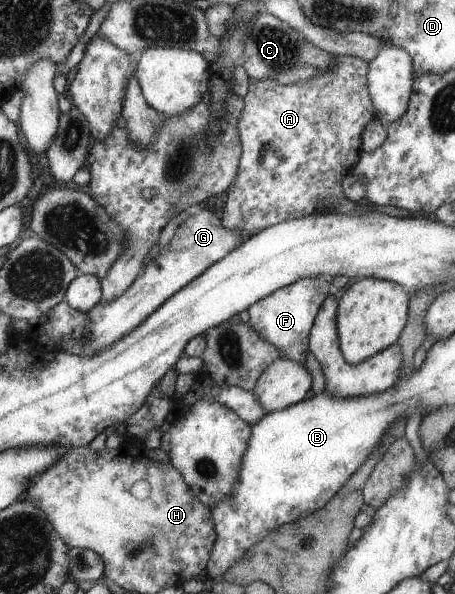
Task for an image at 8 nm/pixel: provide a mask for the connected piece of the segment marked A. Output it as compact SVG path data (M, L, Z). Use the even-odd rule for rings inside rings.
M343 55L334 56L336 65L333 69L321 73L319 77L309 79L304 83L295 83L292 85L281 85L274 81L250 80L249 90L244 97L244 112L241 113L241 134L243 140L243 156L240 158L240 172L237 173L236 180L227 190L227 200L225 200L222 209L219 211L221 224L230 231L235 231L244 237L260 233L270 226L279 224L283 221L298 219L304 216L312 215L317 212L333 212L337 204L344 200L345 191L341 183L345 176L351 174L352 168L360 160L362 150L362 134L368 126L369 120L375 118L375 104L372 102L371 91L368 86L368 62L357 57L348 57ZM327 199L328 204L321 204L322 200Z

